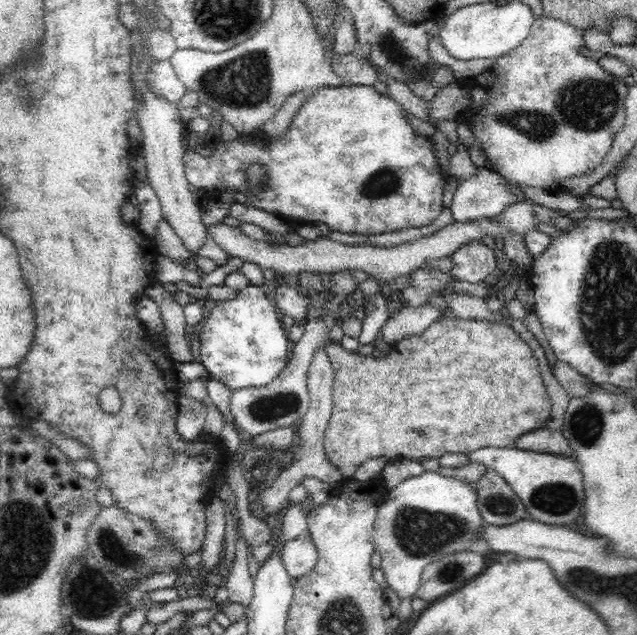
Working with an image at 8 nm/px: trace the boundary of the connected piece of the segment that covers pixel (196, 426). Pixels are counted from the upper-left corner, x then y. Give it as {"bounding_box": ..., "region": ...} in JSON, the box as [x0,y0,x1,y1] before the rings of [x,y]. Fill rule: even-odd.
{"bounding_box":[175,395,205,443],"region":[[[178,395],[178,417],[175,429],[181,441],[192,443],[204,433],[205,405],[201,401]]]}

